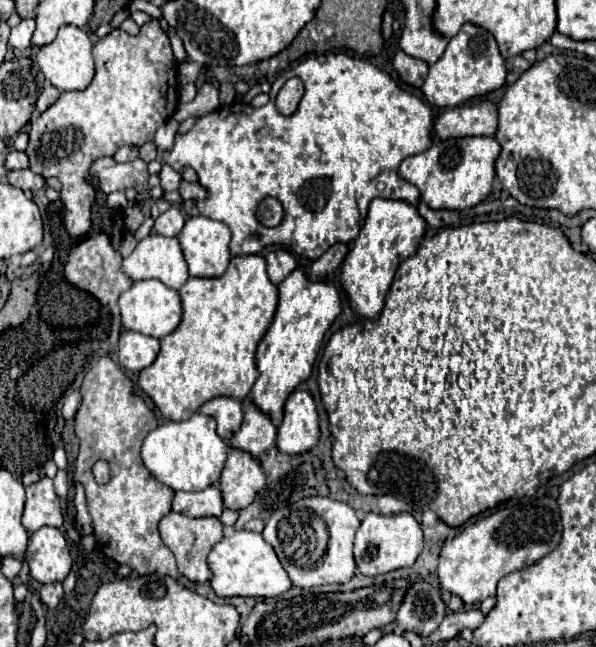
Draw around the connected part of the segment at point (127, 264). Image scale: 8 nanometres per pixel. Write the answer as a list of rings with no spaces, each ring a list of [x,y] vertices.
[[[156,232],[138,242],[134,252],[124,258],[122,270],[132,280],[156,278],[172,290],[180,290],[188,280],[188,266],[178,240]]]

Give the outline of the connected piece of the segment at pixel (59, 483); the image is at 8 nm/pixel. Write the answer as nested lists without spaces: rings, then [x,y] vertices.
[[[58,470],[58,474],[54,476],[54,488],[56,488],[56,494],[60,498],[66,496],[66,492],[68,492],[68,478],[66,478],[64,470]]]

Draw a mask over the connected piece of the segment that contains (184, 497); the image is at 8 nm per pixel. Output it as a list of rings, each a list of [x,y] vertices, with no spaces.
[[[208,486],[202,492],[176,492],[172,510],[190,518],[220,516],[224,510],[222,492],[218,490],[218,486]]]

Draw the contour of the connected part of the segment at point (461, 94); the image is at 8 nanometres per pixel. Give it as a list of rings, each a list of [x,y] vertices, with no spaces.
[[[462,26],[462,30],[450,38],[444,54],[430,66],[430,72],[422,84],[426,100],[436,108],[452,108],[476,96],[488,94],[506,82],[506,60],[502,58],[494,36],[476,26]]]

